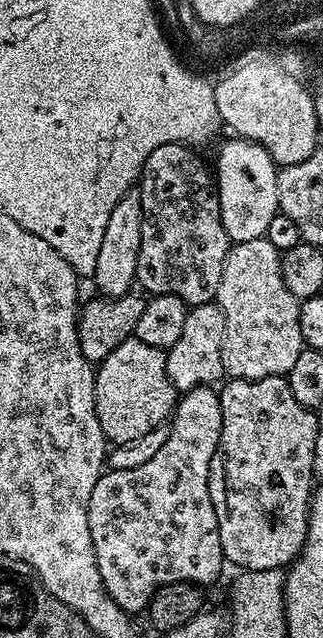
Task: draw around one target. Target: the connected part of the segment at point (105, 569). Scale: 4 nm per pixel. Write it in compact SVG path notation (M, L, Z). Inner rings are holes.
M203 386L194 388L190 392L181 393L180 399L175 403L172 419L169 421L168 442L160 446L160 451L153 456L144 466L136 466L136 470L106 470L96 482L92 490L92 498L88 498L88 530L92 534L92 550L96 554L96 566L100 570L100 578L104 590L120 606L131 614L145 609L150 603L150 597L166 584L197 584L207 586L224 569L224 557L220 546L220 534L218 522L220 519L219 509L214 509L214 500L210 497L210 463L215 463L220 452L222 442L222 411L220 410L220 395L213 387Z

